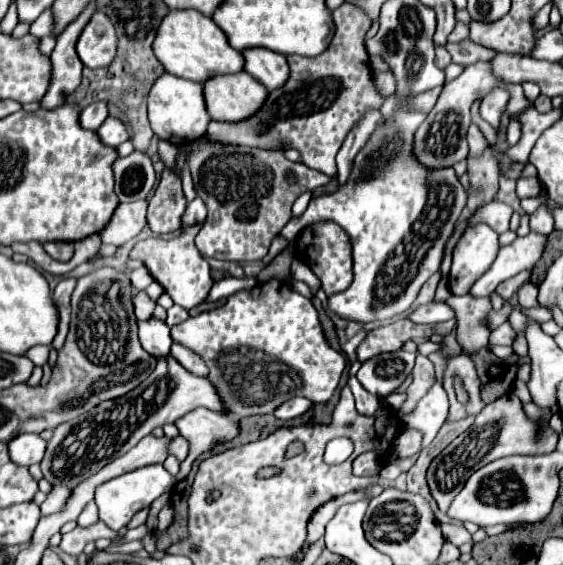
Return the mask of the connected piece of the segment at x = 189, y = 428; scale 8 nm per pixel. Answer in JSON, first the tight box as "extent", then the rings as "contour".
{"extent":[174,407,238,481],"contour":[[[206,407],[192,409],[190,413],[176,419],[174,425],[178,427],[180,435],[190,443],[190,455],[180,465],[180,473],[176,475],[178,481],[182,481],[190,473],[190,465],[200,453],[210,451],[216,443],[234,439],[234,433],[238,433],[238,421],[234,417],[214,413]]]}

